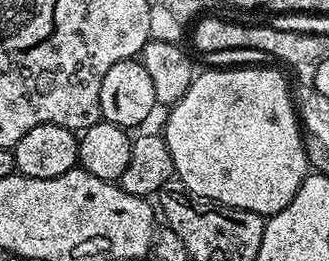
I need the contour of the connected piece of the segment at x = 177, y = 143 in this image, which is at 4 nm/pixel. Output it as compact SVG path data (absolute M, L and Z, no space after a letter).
M239 67L236 71L200 70L196 74L193 82L189 85L185 97L181 97L181 101L174 103L168 111L171 112L167 115L165 138L169 145L169 153L173 157L175 175L177 176L178 182L194 198L212 199L215 203L224 203L227 207L245 209L246 211L252 211L264 217L276 215L278 211L285 209L285 205L289 205L289 201L293 201L297 189L303 183L304 177L309 173L309 160L305 150L305 139L301 134L300 117L297 114L296 104L293 102L293 93L291 97L291 91L287 88L287 79L281 72L274 71L271 67Z

